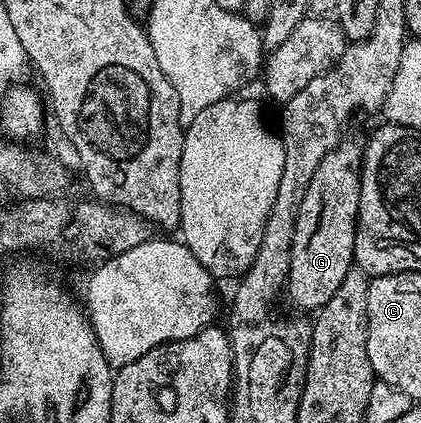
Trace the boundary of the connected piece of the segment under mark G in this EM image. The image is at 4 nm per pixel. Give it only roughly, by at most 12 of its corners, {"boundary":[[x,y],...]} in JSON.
{"boundary":[[364,148],[314,168],[286,298],[321,310],[354,269]]}

